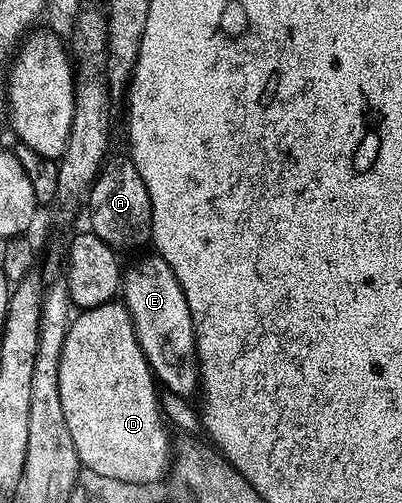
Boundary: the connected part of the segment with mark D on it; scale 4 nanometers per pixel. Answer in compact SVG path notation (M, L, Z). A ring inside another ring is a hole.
M118 300L105 302L91 310L81 311L71 321L66 327L64 348L60 352L59 380L64 421L68 424L68 432L72 432L72 444L78 453L79 463L86 470L120 481L152 481L167 473L172 458L170 430L159 406L160 390L155 374L137 342L126 305Z

